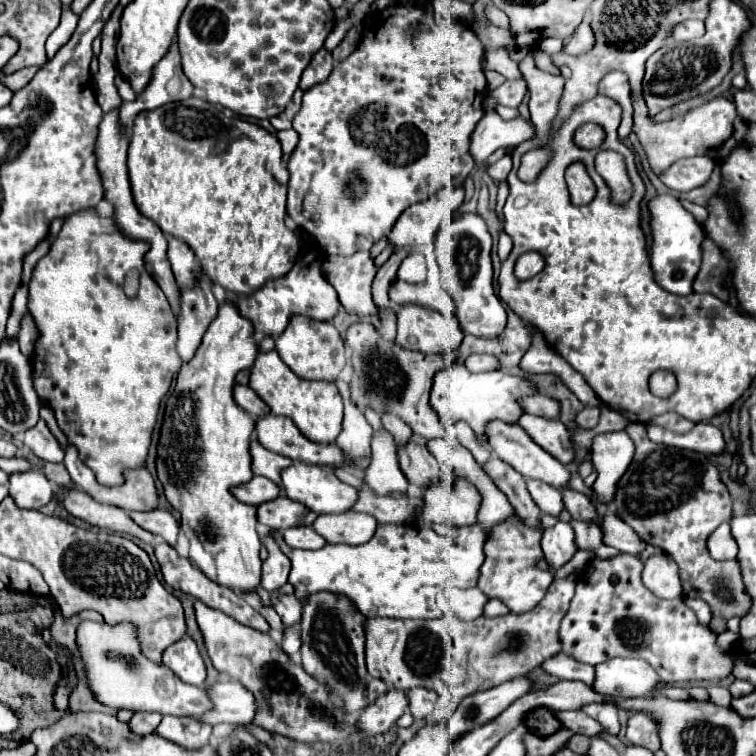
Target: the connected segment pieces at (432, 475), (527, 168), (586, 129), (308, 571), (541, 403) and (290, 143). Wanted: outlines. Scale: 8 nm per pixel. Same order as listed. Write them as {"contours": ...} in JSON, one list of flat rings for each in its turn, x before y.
{"contours":[[[408,440,406,444,396,448,396,454,398,454,400,470,412,484,424,488,438,480,440,476,438,464,432,462,432,454,426,450,426,446,418,446,412,440]],[[538,148,527,152,521,158,518,176,520,176,524,182,532,182,532,180,540,174,540,170,546,166,546,162,549,160,550,151,548,148]],[[582,124,578,126,578,132,574,134,574,142,582,148,600,148,606,134,598,124]],[[414,522,414,524,378,524,376,534,366,544,350,546,350,544,326,544,318,550,294,550,284,544,280,532,274,534,280,550,290,558,290,584,294,586,294,596,306,604,310,594,318,594,318,590,330,590,334,594,342,594,354,602,354,608,362,612,366,618,438,618,438,592,442,586,454,588,472,588,478,582,480,566,484,562,482,546,486,542,486,534,478,524,462,526,452,530,448,538,436,534,430,526]],[[534,394,530,398,522,398,520,402,522,410,528,414,536,414,536,416,544,416,544,418,558,418,560,416,560,406,558,402,554,402,548,396,540,396]],[[282,130,282,132,278,132,276,136,278,136,280,144,282,144,282,150,284,150,284,154,288,156,288,154,294,150,296,142,298,142,298,134,296,134,294,130]]]}

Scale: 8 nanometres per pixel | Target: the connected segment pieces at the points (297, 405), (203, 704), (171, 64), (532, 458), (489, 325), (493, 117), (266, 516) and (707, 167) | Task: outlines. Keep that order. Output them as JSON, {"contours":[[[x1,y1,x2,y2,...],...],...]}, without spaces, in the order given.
{"contours":[[[276,350,268,354,258,354,256,362,252,364,250,388,268,404,272,414,288,416,298,430,310,438,312,442,334,444,338,434,342,432,344,420,344,406,336,384,332,382,310,382,298,378,276,354]],[[84,620,76,630,76,646,86,668,86,686,106,708,130,710,134,714,158,712,162,716,200,716,212,708,202,688,184,684,168,666,152,662,142,654,138,626,132,622,110,626,108,622]],[[176,38,170,44,170,50,164,54,164,58,154,66,152,78,142,94,136,96,136,100,126,102,120,106,120,126,126,130,130,122,146,110,156,110,158,106,170,104,170,102,182,102,192,96,194,86,188,82,188,78,182,72,180,64,180,52]],[[494,420,488,424,486,430,486,446,504,462,508,462,514,470,518,470,524,478,536,478,542,480,554,488,562,488,568,486,570,480,570,472,566,470,564,464,560,464,554,456,550,456,546,450,542,450,520,426,516,424,506,424,502,420]],[[462,214,442,226,436,234,436,262,442,274,442,288,456,302,456,318,464,332,478,338,494,338,506,328,506,312,492,288,492,238,478,214]],[[496,112,484,114,480,124,474,128,470,154,472,158,482,164,494,150,518,146,534,136,534,126,524,122,524,118,516,118,504,122]],[[278,496,276,500,262,502,258,506,258,522,268,526,270,530,286,530,292,526,312,526,316,514,298,502,292,502,286,496]],[[710,156,682,158,676,160,668,170,664,170,660,174,660,180,676,192,688,192,702,186,710,178,714,166,716,164]]]}

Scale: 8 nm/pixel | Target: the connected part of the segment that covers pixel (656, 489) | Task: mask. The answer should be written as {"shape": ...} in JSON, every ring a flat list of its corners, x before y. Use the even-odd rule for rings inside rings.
{"shape":[[630,424,626,432,636,444,636,454,618,482,618,492,614,496,616,514,628,522,646,544,662,548,680,566,684,598,702,598,710,604,712,616,724,620,730,620,732,616,744,618,750,612,750,594,746,594,739,563,714,560,706,548,706,538,722,522,730,522,732,518,732,498,722,484,716,466,704,454,654,444,646,436,642,424],[716,578,722,578,732,588,734,604,722,604,722,600,714,596]]}

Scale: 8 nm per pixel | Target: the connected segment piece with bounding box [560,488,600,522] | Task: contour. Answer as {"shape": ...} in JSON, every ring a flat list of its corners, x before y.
{"shape":[[566,488,566,490,560,490,562,494,562,500,564,500,564,508,572,514,572,518,576,520,594,520,594,522,600,522,600,518,596,516,596,508,594,504,580,492,572,490,572,488]]}

